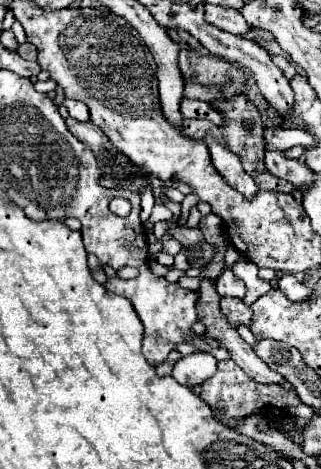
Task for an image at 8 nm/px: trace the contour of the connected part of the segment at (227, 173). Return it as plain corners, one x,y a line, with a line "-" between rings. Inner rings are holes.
206,135
204,143
208,145
208,151
210,151
210,157
212,157
212,165
224,177
224,181
228,181
230,187
236,187
236,191
240,191
242,195
248,195
252,199
252,195
256,193
258,187
256,187
254,179
242,169
240,157
236,153
228,151
226,147
222,147
212,135

